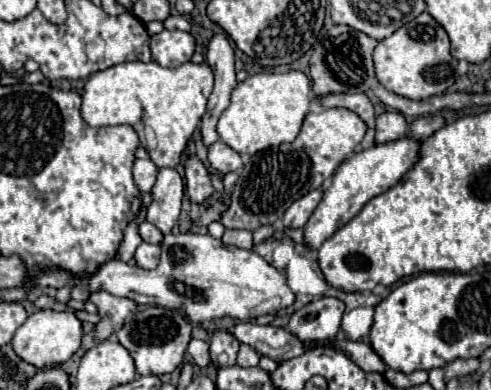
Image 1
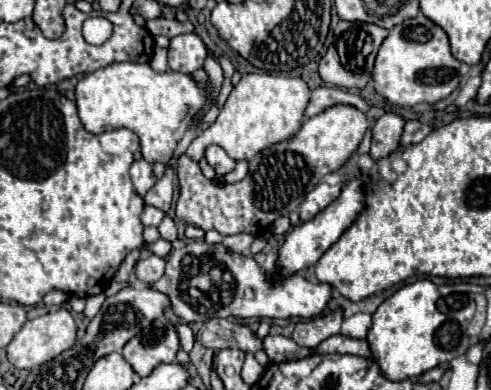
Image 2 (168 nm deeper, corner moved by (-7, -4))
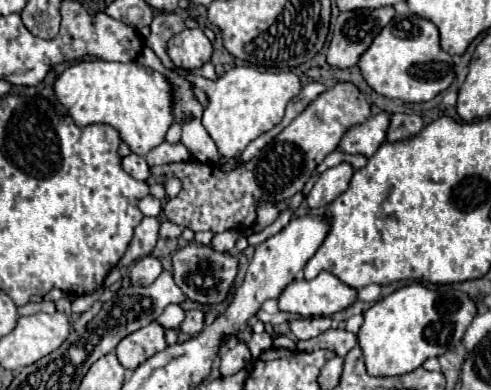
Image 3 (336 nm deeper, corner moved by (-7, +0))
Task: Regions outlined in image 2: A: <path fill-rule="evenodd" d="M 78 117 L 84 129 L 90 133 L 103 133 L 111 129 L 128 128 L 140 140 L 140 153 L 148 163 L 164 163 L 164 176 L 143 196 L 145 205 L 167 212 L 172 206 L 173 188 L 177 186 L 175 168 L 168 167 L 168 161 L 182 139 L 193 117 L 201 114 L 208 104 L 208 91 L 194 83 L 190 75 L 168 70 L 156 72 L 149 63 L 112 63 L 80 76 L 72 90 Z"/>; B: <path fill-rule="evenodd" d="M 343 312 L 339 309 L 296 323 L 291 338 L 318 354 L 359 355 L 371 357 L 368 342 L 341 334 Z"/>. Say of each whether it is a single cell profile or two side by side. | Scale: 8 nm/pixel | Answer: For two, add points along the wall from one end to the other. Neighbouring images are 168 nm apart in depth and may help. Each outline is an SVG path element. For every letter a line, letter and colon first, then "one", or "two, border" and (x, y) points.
A: one
B: two, border (340, 334), (328, 336), (311, 350)

